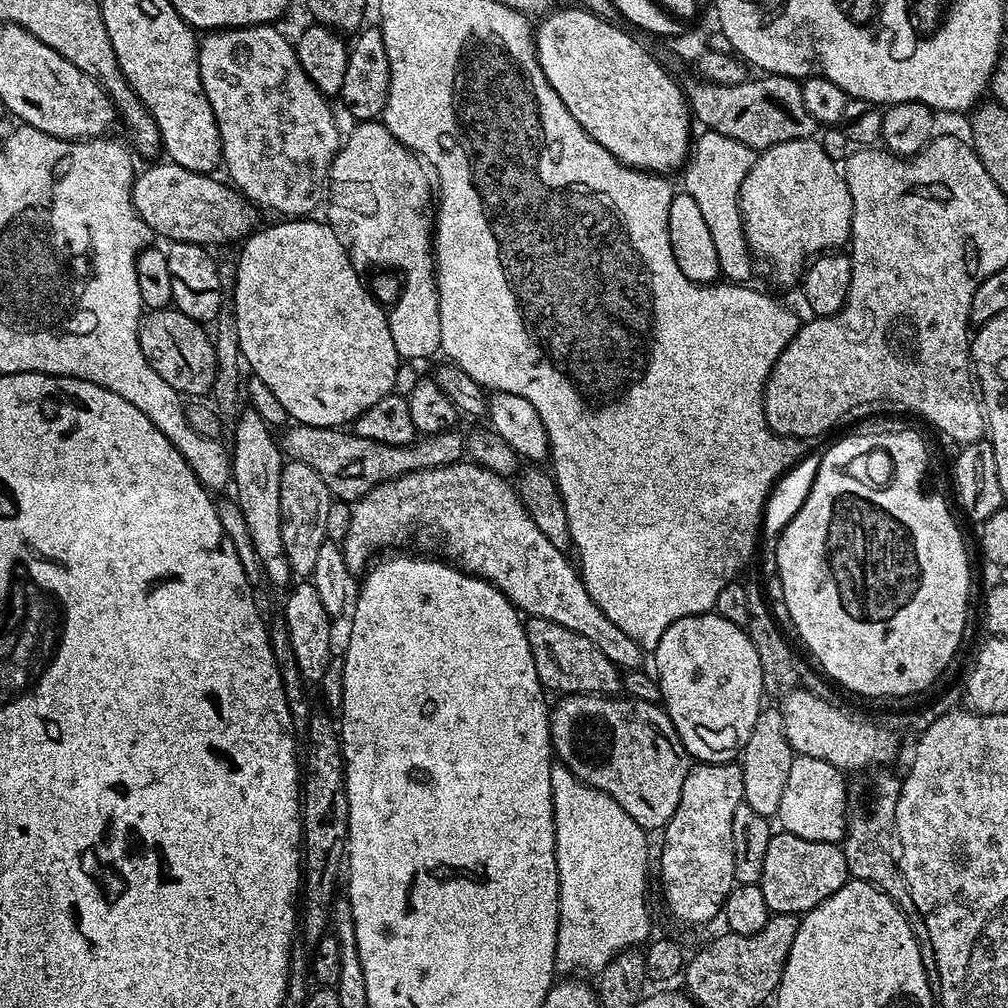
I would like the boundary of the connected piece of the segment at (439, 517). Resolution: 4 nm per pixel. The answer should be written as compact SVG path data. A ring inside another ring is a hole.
M461 462L447 464L445 468L418 470L397 480L379 484L360 500L351 505L349 533L342 543L346 566L352 574L363 573L373 563L372 552L379 548L388 548L391 544L400 544L411 532L433 532L440 536L445 544L443 555L455 567L480 576L483 580L495 584L496 589L525 617L548 619L559 626L568 627L576 634L582 634L587 640L594 642L603 654L610 658L620 670L631 670L641 667L645 662L645 649L641 648L634 638L630 638L590 598L584 581L580 579L577 565L564 557L565 553L546 539L546 534L534 526L534 518L526 514L526 506L522 506L520 493L505 477L486 470L481 464Z

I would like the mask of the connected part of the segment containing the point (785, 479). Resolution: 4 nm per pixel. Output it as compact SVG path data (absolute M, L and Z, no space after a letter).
M809 451L796 463L793 468L785 472L775 484L768 501L764 503L764 514L762 517L762 543L758 548L758 561L760 560L760 572L762 577L763 593L767 599L768 609L776 622L776 626L783 632L784 636L792 638L796 636L796 627L790 618L790 610L786 610L786 598L782 594L782 578L778 574L778 558L776 557L776 543L780 540L782 530L802 510L802 502L810 494L810 486L814 486L814 478L818 474L821 453Z

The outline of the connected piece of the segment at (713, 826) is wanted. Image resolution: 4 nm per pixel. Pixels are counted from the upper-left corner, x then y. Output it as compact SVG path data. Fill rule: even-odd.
M696 762L689 767L686 782L682 782L682 798L678 798L678 810L662 830L664 849L660 852L660 880L664 883L664 900L676 920L684 924L708 924L724 911L726 898L732 892L734 878L734 842L732 823L734 810L738 810L744 798L744 783L739 763L706 764Z

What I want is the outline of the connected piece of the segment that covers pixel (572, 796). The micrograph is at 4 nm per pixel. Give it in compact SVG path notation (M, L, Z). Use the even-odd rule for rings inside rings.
M553 763L550 790L554 802L558 862L556 970L560 974L584 974L580 973L584 971L596 974L619 952L643 945L649 939L648 931L652 928L652 916L648 913L649 833L638 826L638 822L634 822L608 792L582 782L565 764Z

